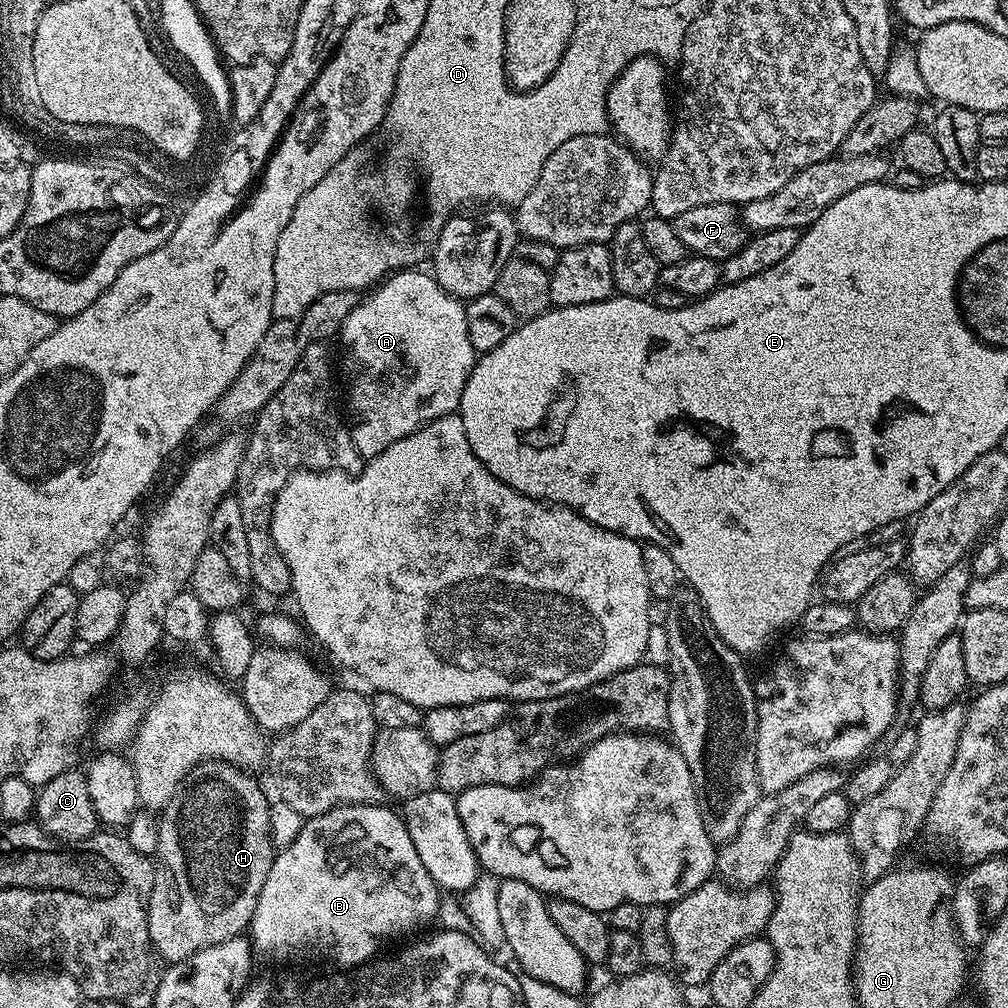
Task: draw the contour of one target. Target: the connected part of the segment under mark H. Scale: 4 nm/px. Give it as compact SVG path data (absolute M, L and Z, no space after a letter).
M200 762L195 765L196 768L192 772L192 777L185 779L181 783L179 790L170 798L170 802L163 808L159 813L158 823L160 829L158 830L158 850L156 851L155 859L158 863L155 865L156 877L154 878L154 890L150 894L150 902L148 903L148 925L150 926L150 938L152 939L152 947L156 950L156 955L160 957L161 961L164 962L175 962L178 960L185 960L190 958L198 950L206 950L210 946L218 946L222 942L226 942L230 938L241 935L251 925L252 919L254 918L254 910L258 906L258 898L262 894L262 886L266 882L266 874L270 874L270 866L274 859L274 849L272 846L272 835L270 834L270 810L268 805L270 803L270 796L267 796L266 793L260 789L260 784L255 780L255 775L249 774L245 769L236 767L235 764L231 762Z

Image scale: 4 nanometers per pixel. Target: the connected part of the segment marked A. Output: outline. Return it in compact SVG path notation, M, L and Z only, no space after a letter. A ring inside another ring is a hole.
M424 270L391 273L354 306L338 333L338 341L344 347L344 364L348 367L352 441L366 458L382 454L386 446L394 446L398 438L406 438L431 420L453 415L459 409L462 390L466 390L466 382L478 359L470 342L470 330L466 330L465 301L442 290L435 276L420 271Z

